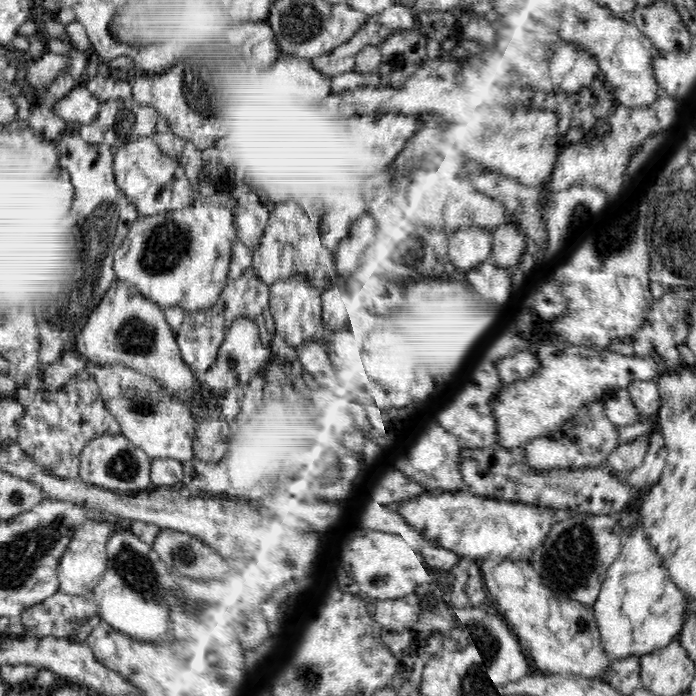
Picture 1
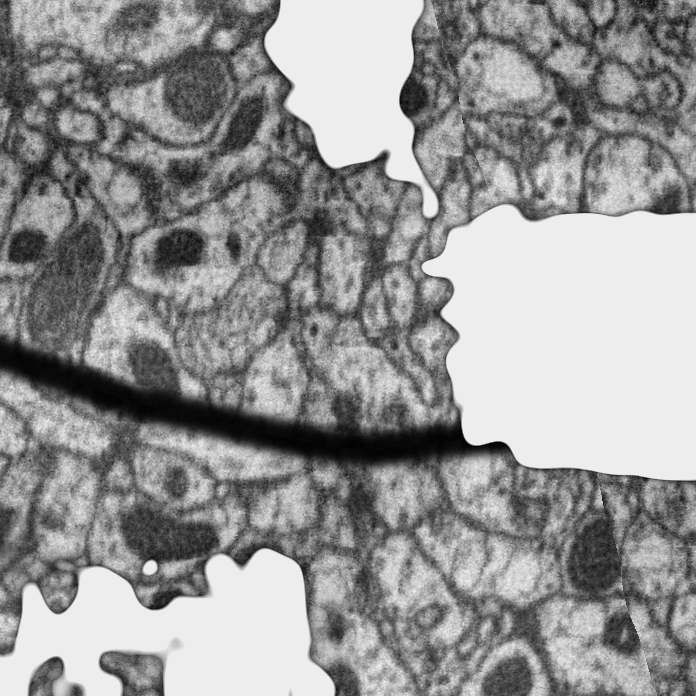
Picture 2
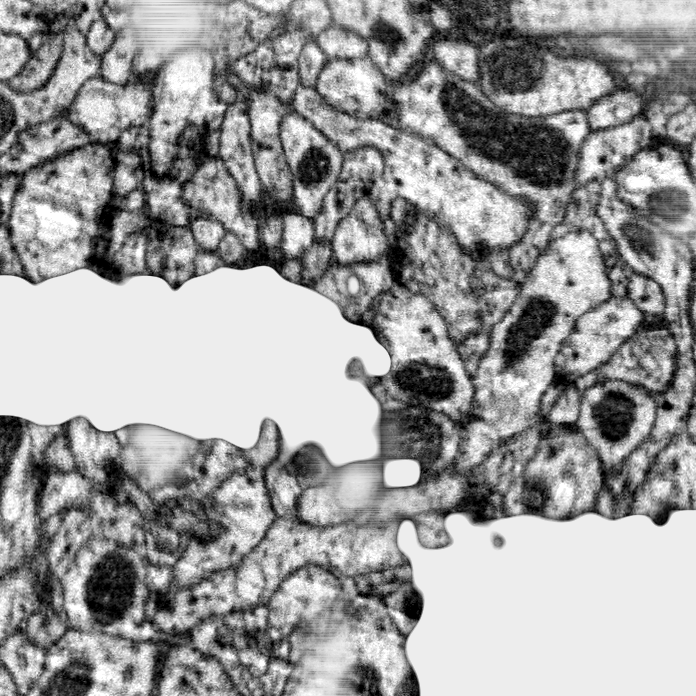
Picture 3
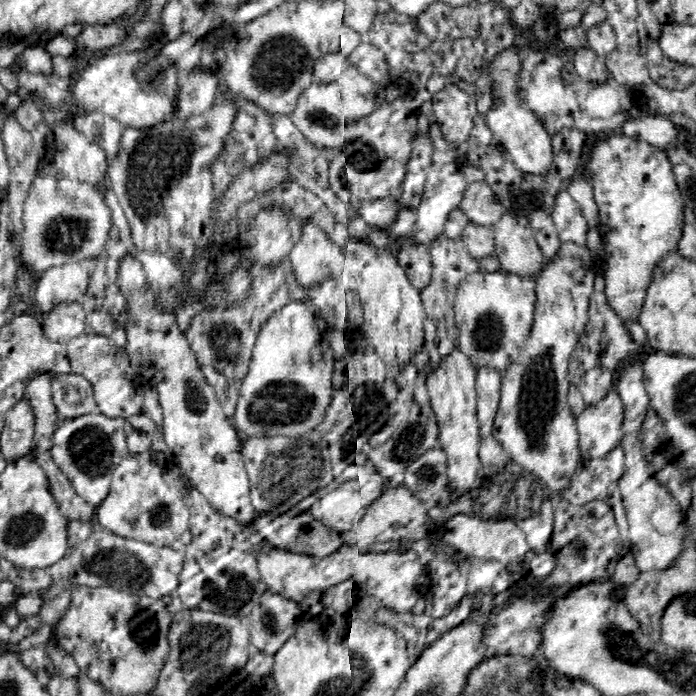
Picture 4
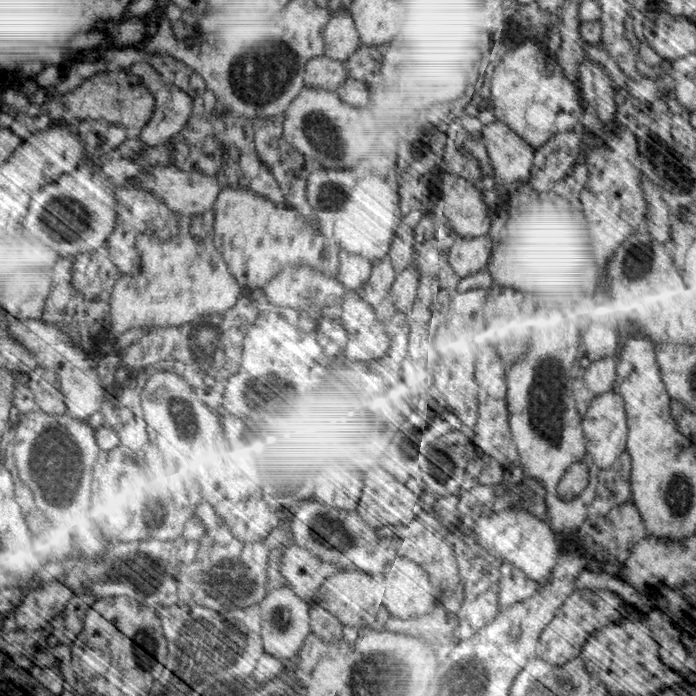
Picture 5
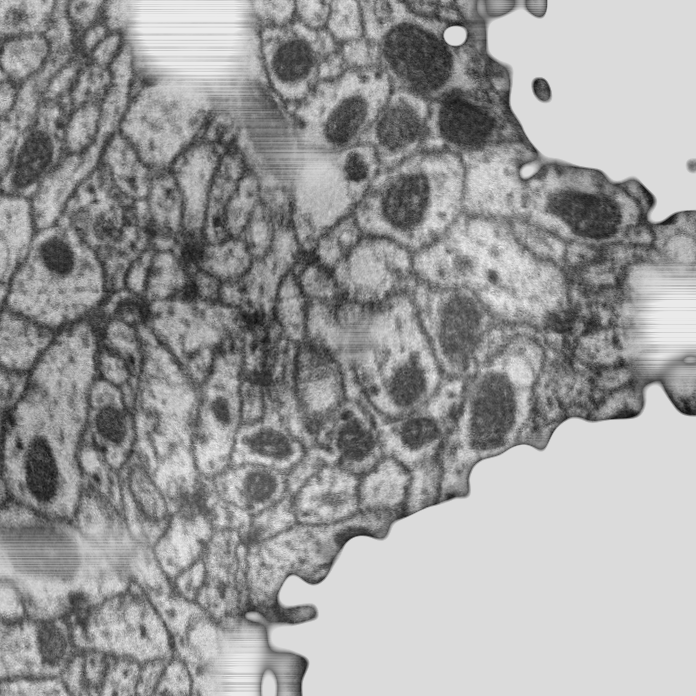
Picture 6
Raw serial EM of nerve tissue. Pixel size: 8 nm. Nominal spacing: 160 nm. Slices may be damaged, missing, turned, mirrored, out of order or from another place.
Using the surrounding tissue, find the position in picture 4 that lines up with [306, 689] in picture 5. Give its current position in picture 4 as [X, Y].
[290, 692]

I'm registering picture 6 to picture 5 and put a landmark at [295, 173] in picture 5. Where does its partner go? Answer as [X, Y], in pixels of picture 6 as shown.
[380, 142]

